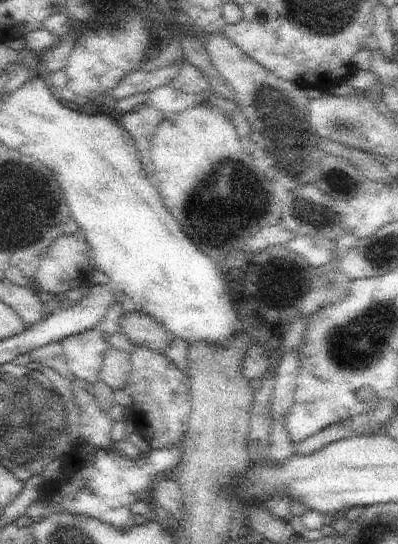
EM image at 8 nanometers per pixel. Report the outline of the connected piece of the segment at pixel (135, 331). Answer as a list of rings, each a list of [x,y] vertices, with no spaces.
[[[138,309],[127,312],[121,321],[124,334],[137,346],[164,353],[174,335],[158,320]]]

